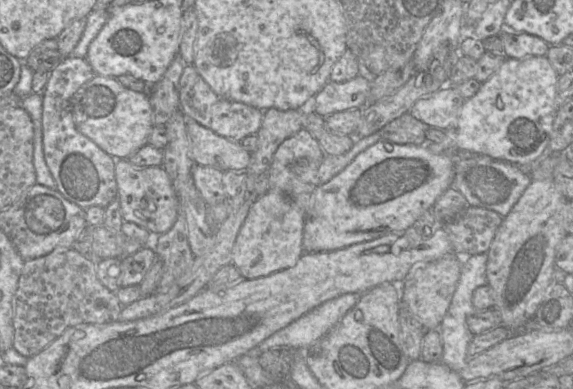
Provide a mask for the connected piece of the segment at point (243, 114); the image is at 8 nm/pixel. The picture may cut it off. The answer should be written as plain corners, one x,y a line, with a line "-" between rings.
193,64
185,66
179,85
180,110
186,118
191,118
217,135
236,142
240,142
248,135
256,134
259,130
263,111
217,95
200,76

